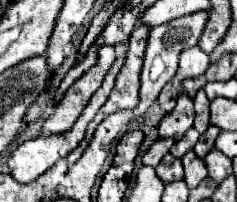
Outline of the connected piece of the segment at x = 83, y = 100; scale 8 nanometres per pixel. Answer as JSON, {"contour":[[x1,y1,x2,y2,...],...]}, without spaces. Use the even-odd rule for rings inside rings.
{"contour":[[101,46,97,64,89,68,63,96,63,100,55,106,55,112,47,118,43,124,43,134,61,134,71,130,75,120,81,116,83,108,87,106,93,92,101,86,107,70,115,62,115,48,113,46]]}

